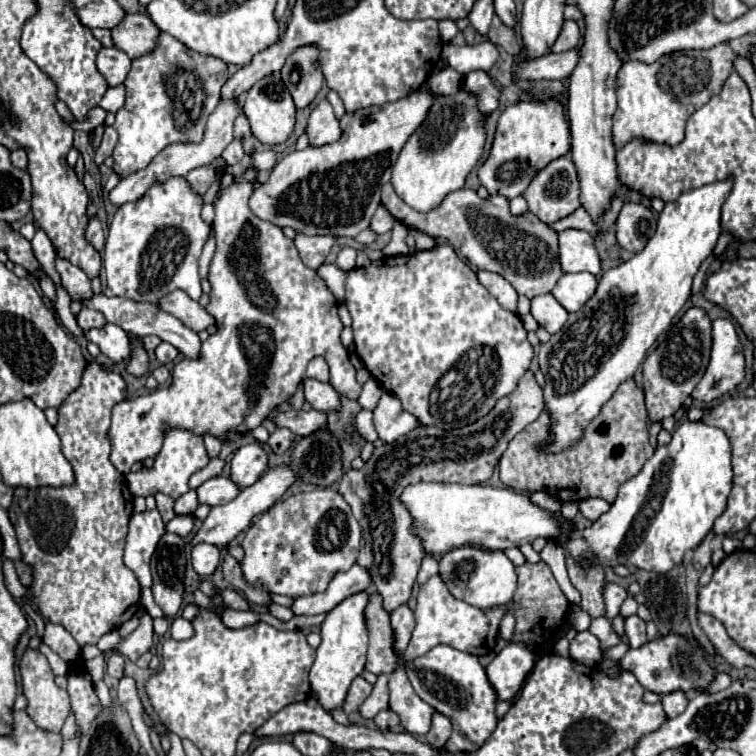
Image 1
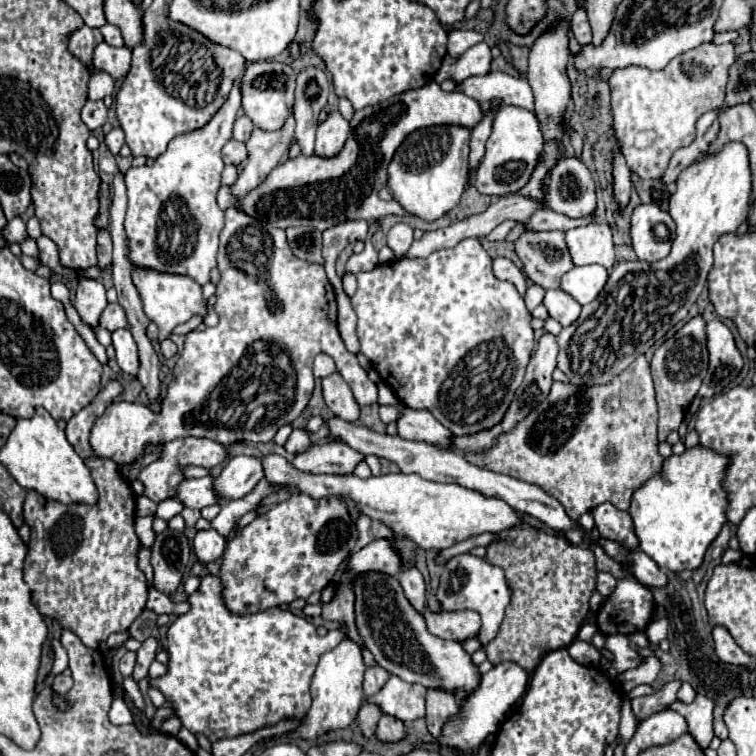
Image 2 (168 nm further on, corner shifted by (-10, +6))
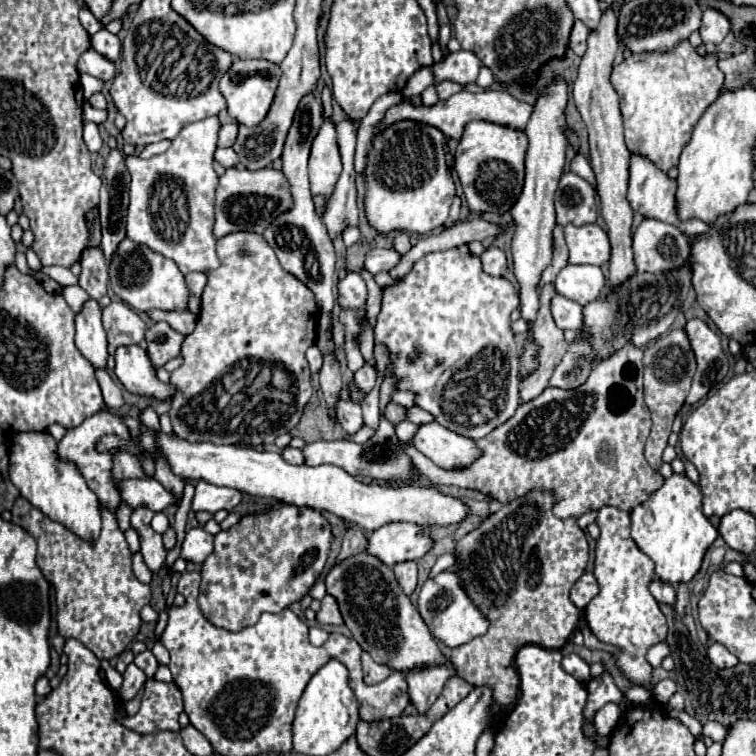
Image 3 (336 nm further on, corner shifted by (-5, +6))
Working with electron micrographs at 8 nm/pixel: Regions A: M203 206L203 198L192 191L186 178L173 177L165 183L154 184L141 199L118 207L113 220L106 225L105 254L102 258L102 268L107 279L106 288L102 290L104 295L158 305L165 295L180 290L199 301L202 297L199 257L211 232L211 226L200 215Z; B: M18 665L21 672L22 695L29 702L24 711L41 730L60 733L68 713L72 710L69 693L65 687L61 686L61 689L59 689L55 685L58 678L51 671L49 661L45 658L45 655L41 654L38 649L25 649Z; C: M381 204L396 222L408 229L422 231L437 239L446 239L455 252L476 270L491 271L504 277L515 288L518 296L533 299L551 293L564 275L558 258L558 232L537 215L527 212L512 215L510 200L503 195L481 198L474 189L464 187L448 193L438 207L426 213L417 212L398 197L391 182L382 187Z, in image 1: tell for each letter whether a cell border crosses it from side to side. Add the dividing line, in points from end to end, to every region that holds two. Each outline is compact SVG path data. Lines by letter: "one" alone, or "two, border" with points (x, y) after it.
A: one
B: one
C: one

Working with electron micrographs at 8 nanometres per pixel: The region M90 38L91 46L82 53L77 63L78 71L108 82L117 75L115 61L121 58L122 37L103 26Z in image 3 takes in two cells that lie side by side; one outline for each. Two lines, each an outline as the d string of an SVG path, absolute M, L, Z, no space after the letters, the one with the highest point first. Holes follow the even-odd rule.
M104 26L98 30L97 33L91 35L91 46L96 49L98 53L110 59L110 61L117 61L121 58L121 40L122 37L114 35L108 31Z
M92 46L82 53L77 66L81 74L99 77L104 82L110 81L117 75L115 62L98 53Z

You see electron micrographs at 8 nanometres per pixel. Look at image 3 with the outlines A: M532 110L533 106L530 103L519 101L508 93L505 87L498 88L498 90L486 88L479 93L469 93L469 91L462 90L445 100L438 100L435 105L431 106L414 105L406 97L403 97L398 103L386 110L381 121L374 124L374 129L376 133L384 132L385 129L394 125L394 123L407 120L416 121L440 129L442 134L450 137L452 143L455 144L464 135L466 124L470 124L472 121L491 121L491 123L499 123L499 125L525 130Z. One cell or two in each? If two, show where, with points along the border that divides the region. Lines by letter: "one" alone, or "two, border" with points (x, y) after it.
A: one

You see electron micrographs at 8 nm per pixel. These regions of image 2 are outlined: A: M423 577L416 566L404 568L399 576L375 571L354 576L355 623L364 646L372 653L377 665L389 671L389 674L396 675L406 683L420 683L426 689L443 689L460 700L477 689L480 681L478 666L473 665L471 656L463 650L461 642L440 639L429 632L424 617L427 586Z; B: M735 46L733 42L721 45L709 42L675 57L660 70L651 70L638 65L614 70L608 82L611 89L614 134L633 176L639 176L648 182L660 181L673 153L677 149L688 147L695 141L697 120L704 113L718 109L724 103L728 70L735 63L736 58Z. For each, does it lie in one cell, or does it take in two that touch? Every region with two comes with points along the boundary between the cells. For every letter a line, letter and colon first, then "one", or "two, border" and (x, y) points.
A: two, border (398, 576), (398, 583), (406, 599), (417, 611), (423, 614)
B: one

